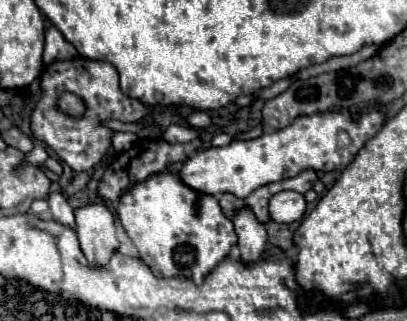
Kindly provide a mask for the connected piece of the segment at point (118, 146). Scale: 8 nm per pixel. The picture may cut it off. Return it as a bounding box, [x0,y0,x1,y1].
[112,132,138,152]

